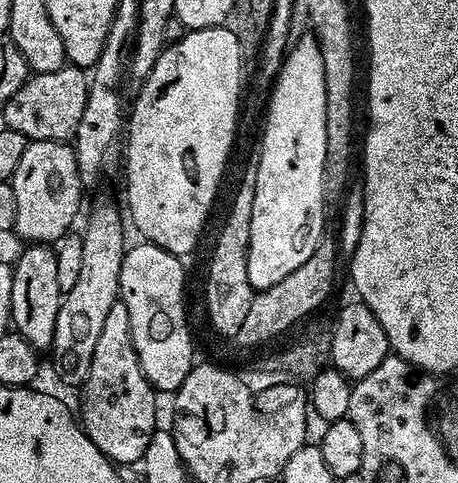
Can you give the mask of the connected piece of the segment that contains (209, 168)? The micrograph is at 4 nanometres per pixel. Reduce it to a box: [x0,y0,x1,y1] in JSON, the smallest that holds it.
[126,27,242,258]

